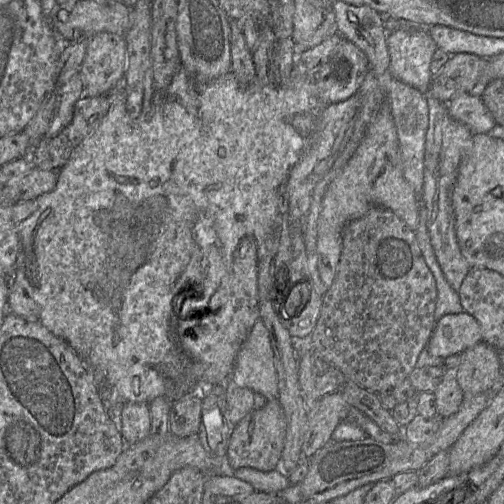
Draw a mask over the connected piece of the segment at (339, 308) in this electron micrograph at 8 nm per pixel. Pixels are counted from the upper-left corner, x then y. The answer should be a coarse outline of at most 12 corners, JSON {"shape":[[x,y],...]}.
{"shape":[[390,209],[349,221],[311,350],[371,392],[415,369],[437,288]]}

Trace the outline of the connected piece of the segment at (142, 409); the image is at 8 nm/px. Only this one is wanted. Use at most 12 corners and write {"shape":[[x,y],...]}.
{"shape":[[127,402],[116,414],[126,445],[150,434],[148,403]]}

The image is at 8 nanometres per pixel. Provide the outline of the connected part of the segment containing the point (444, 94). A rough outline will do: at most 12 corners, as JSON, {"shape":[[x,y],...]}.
{"shape":[[457,53],[429,93],[448,104],[460,94],[482,96],[488,58]]}

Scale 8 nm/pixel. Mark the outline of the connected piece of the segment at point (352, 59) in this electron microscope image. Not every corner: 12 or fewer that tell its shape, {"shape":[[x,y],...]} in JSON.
{"shape":[[342,37],[315,75],[328,105],[356,95],[369,69]]}

